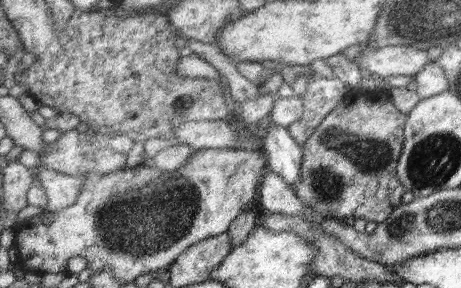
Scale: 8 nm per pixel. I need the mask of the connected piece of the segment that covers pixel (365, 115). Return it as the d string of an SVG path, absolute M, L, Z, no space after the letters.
M372 90L372 94L352 100L346 96L302 144L300 179L292 186L296 196L305 205L324 208L328 217L341 221L349 216L377 224L386 221L407 191L394 172L403 150L406 115L390 102L386 90Z

